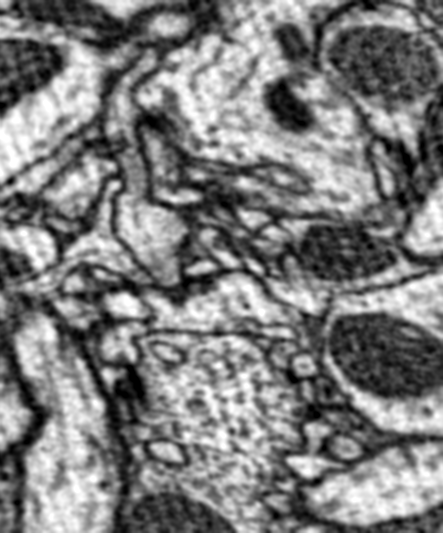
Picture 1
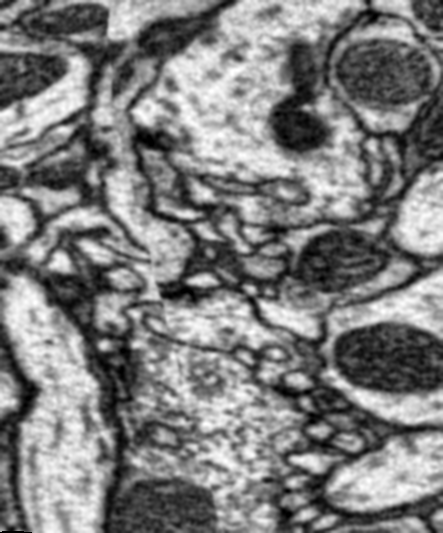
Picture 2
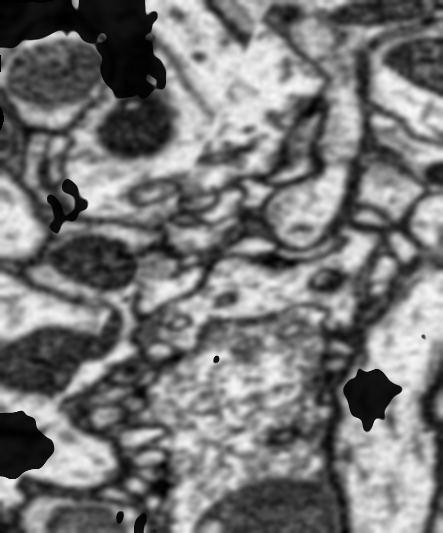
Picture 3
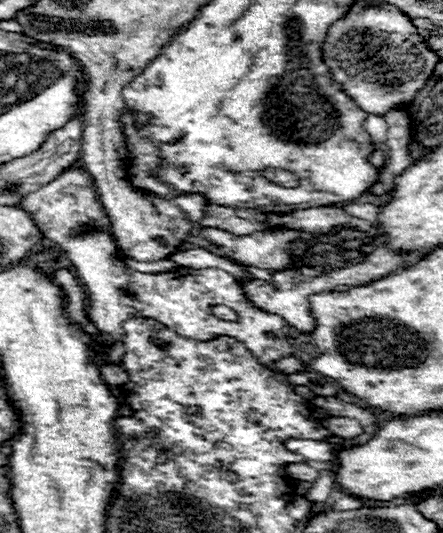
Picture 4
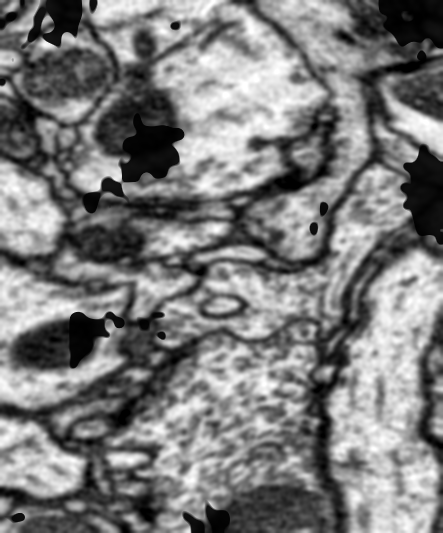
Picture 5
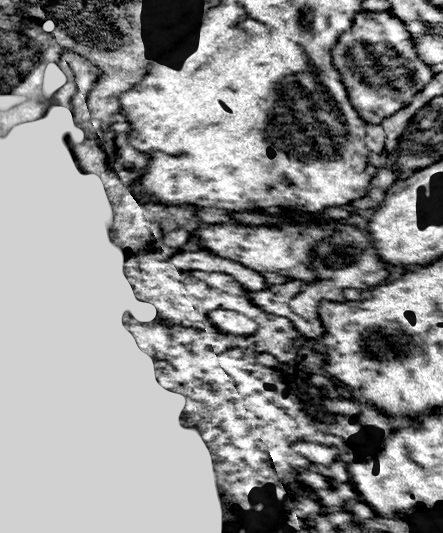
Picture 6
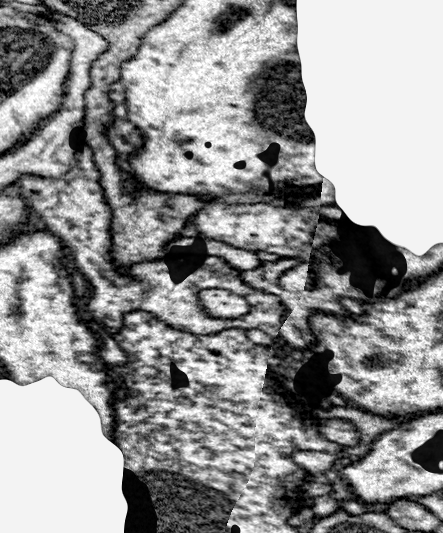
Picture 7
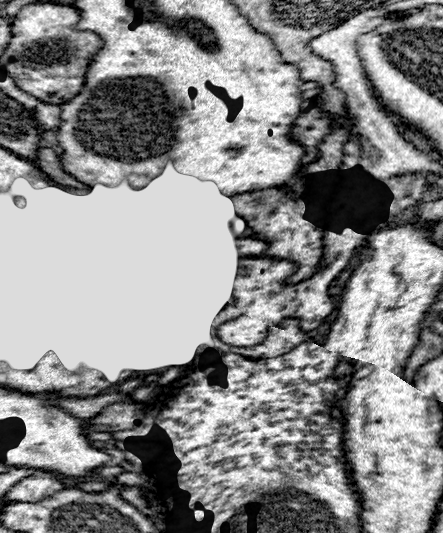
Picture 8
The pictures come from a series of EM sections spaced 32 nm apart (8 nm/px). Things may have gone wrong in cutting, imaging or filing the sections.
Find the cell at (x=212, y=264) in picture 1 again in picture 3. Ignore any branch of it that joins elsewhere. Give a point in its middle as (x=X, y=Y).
(x=255, y=247)

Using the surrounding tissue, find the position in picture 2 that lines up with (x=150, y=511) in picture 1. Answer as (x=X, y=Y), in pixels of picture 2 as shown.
(x=146, y=500)

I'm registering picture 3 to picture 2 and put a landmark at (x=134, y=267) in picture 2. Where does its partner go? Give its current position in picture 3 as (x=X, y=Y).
(x=316, y=269)

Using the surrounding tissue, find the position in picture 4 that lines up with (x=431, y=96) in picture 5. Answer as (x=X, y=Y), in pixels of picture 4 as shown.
(x=19, y=78)

